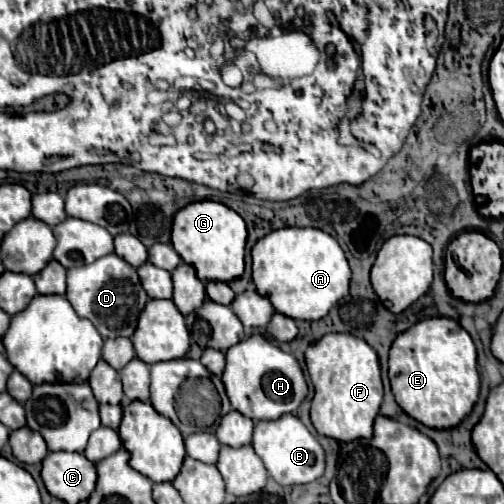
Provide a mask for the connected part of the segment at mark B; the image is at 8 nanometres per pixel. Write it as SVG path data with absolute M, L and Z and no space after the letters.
M282 415L276 421L256 421L252 447L268 473L280 485L304 485L324 473L324 451L314 435L294 415Z

